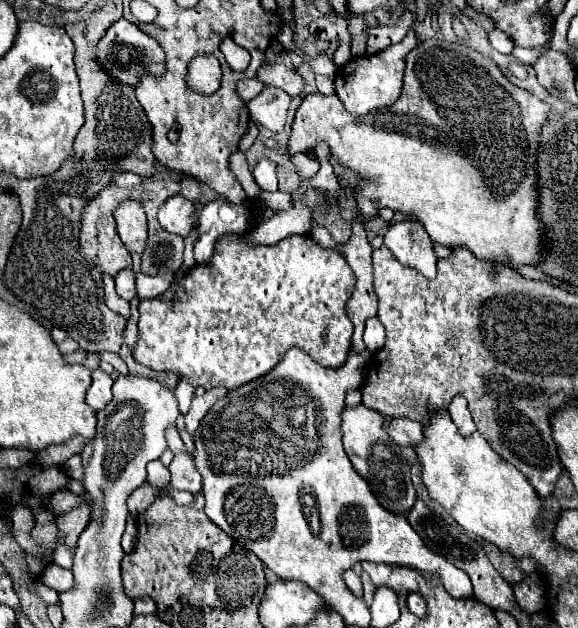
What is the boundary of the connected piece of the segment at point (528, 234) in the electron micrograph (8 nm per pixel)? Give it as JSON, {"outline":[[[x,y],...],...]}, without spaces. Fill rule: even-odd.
{"outline":[[[428,39],[422,41],[406,59],[406,75],[404,75],[404,87],[402,87],[402,95],[398,99],[398,103],[384,107],[384,109],[374,109],[364,117],[354,117],[350,115],[344,105],[336,96],[322,95],[322,93],[308,93],[300,107],[296,109],[296,119],[292,123],[292,135],[288,139],[288,149],[286,153],[291,157],[295,153],[306,153],[306,151],[314,151],[314,147],[320,141],[326,141],[330,145],[330,153],[346,167],[354,169],[356,173],[360,173],[362,177],[370,179],[372,189],[352,189],[358,201],[358,207],[364,215],[376,215],[378,209],[382,207],[390,207],[392,211],[406,211],[418,217],[418,221],[426,227],[430,239],[438,245],[446,245],[446,247],[466,247],[470,249],[478,259],[484,261],[492,261],[492,263],[502,263],[508,265],[510,269],[518,269],[520,265],[538,265],[544,257],[544,225],[538,219],[538,207],[540,207],[540,195],[538,195],[538,171],[536,171],[536,163],[538,163],[538,149],[540,149],[540,129],[542,125],[548,121],[548,117],[552,115],[550,105],[546,105],[544,101],[540,101],[536,95],[532,95],[530,91],[524,91],[520,87],[516,87],[514,83],[510,83],[504,73],[500,71],[500,67],[486,55],[480,55],[480,51],[470,49],[470,45],[466,43],[442,43],[436,39]]]}

